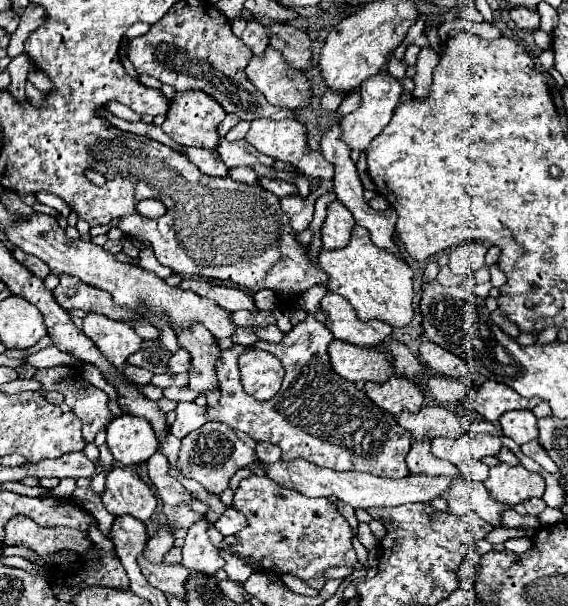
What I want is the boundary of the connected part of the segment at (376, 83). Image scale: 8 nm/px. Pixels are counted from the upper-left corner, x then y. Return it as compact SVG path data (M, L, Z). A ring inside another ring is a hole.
M376 74L374 78L368 78L362 86L360 86L360 94L362 94L362 106L358 110L354 110L352 114L344 116L340 122L342 128L342 140L348 144L350 150L366 150L368 144L374 140L374 136L378 136L384 126L390 122L392 112L398 104L398 98L402 94L402 86L398 84L398 80L394 80L392 76L386 74Z

